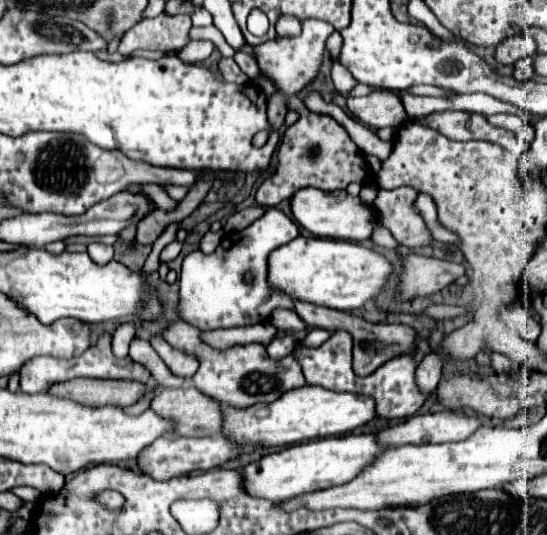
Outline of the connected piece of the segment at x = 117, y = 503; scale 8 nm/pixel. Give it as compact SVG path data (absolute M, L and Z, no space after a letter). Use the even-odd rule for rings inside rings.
M104 491L104 493L98 495L98 501L108 509L118 509L118 507L122 507L124 497L120 493L116 493L116 491Z

